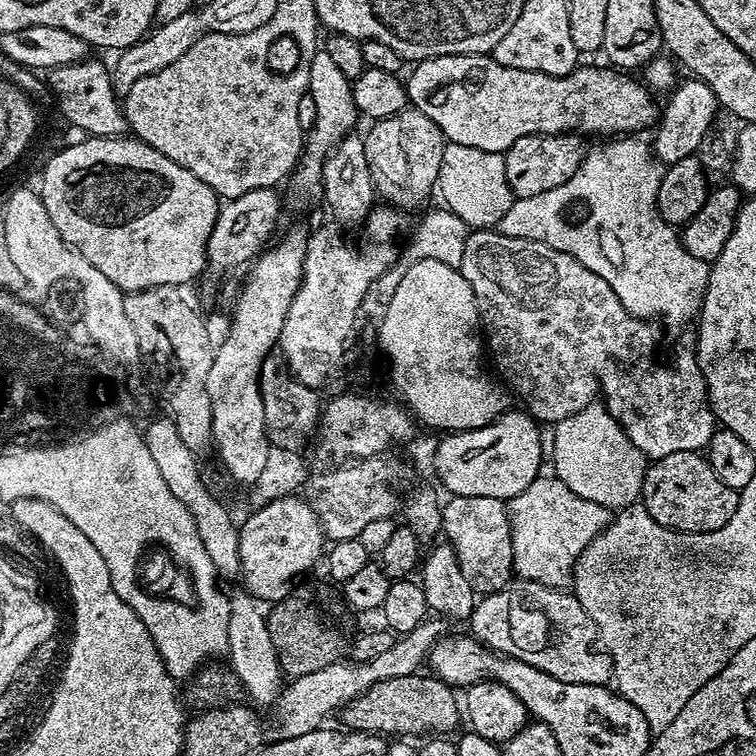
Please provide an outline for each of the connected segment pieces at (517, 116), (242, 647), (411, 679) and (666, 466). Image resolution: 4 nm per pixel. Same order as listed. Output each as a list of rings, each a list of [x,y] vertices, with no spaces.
[[[491,55],[483,56],[435,56],[421,60],[409,76],[406,87],[411,107],[433,120],[444,135],[445,141],[477,147],[488,152],[507,152],[518,138],[523,136],[558,136],[597,132],[600,138],[612,138],[617,134],[640,134],[643,128],[651,129],[658,120],[657,97],[647,84],[636,80],[635,75],[625,74],[612,66],[584,68],[578,66],[565,76],[551,76],[530,70],[514,70],[502,66]]]
[[[238,584],[225,589],[227,602],[231,608],[230,622],[227,624],[229,665],[240,680],[243,691],[258,704],[273,705],[284,689],[284,675],[280,669],[277,651],[270,640],[267,616],[271,603],[252,597]]]
[[[431,674],[379,680],[361,696],[355,696],[339,709],[338,717],[345,729],[353,732],[375,732],[392,738],[412,738],[425,734],[452,734],[462,724],[462,704],[452,685]]]
[[[679,452],[666,454],[652,460],[644,471],[644,484],[641,486],[642,507],[658,522],[675,532],[713,532],[734,514],[740,501],[740,493],[726,486],[714,474],[707,459],[700,452]]]

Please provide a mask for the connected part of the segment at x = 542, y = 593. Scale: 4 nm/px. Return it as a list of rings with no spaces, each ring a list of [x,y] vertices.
[[[514,578],[502,590],[489,592],[477,599],[476,609],[470,617],[471,624],[471,635],[481,641],[484,647],[510,658],[518,658],[530,666],[538,666],[538,670],[546,670],[546,674],[562,682],[607,685],[613,679],[612,655],[600,636],[600,628],[594,618],[586,614],[582,602],[571,591],[557,590],[542,582]]]

